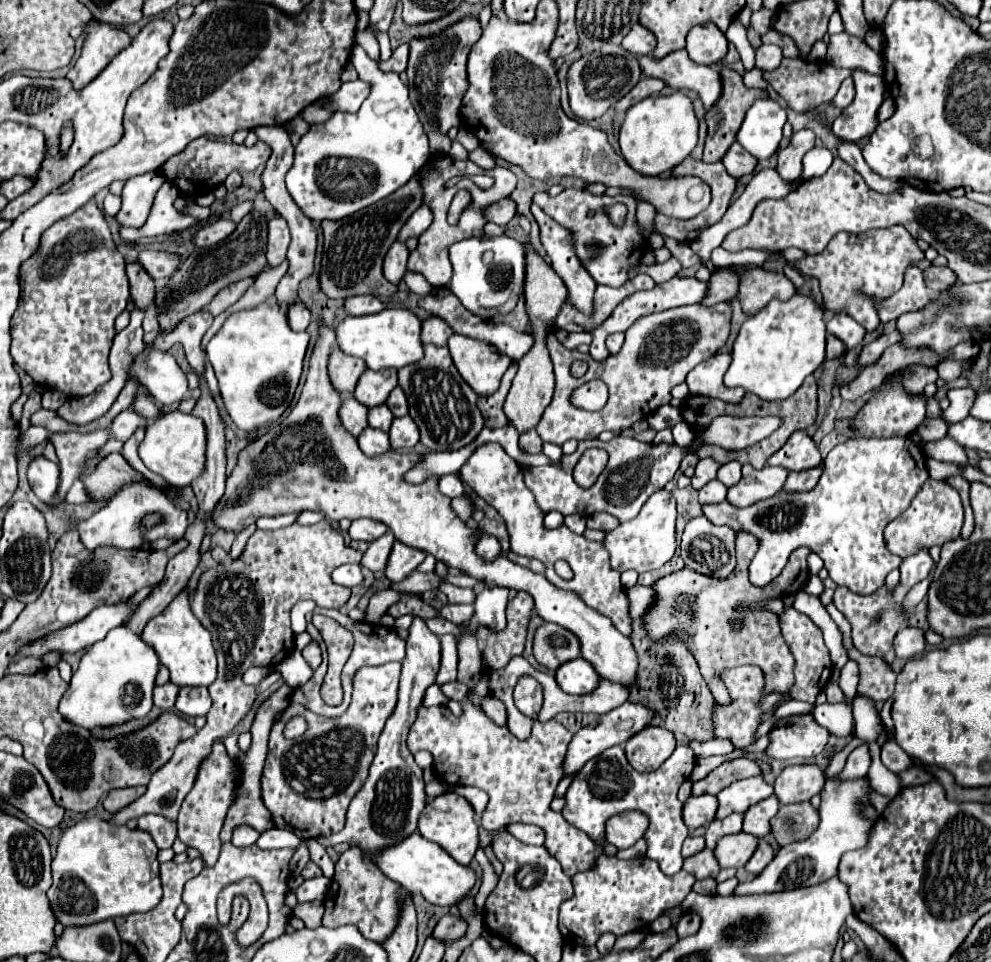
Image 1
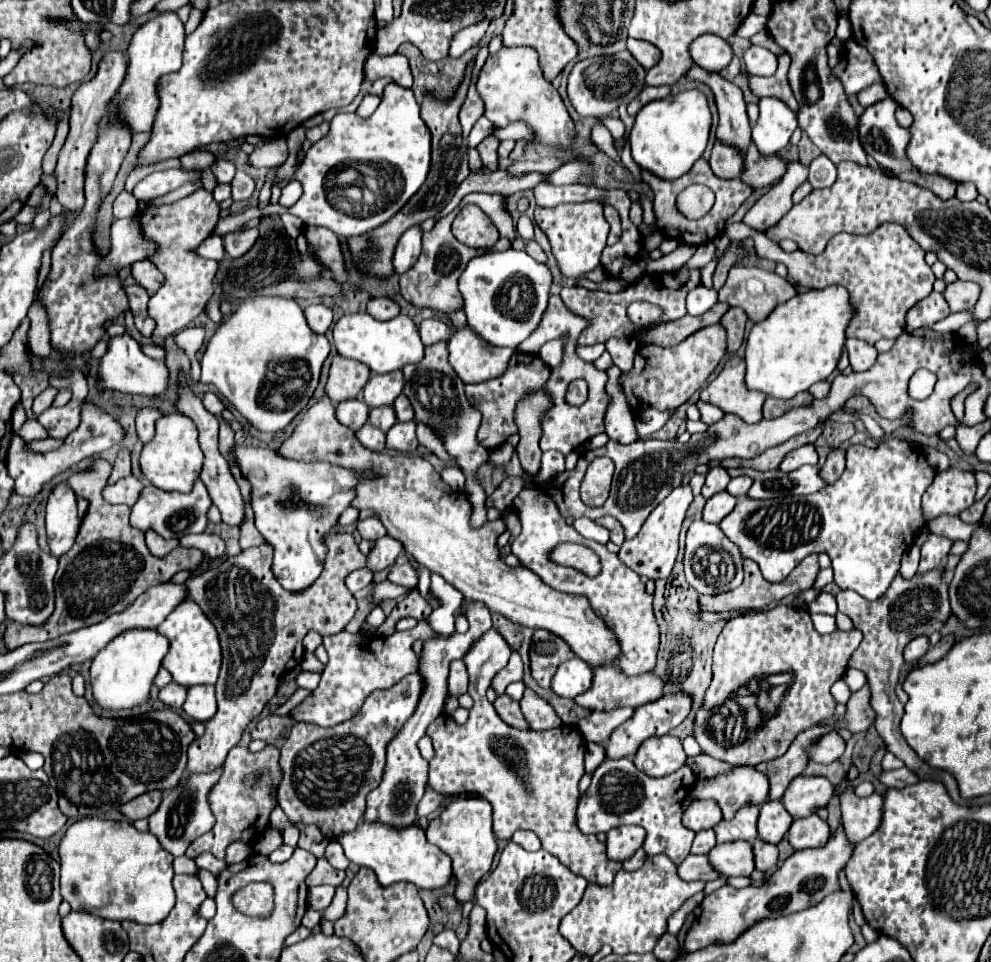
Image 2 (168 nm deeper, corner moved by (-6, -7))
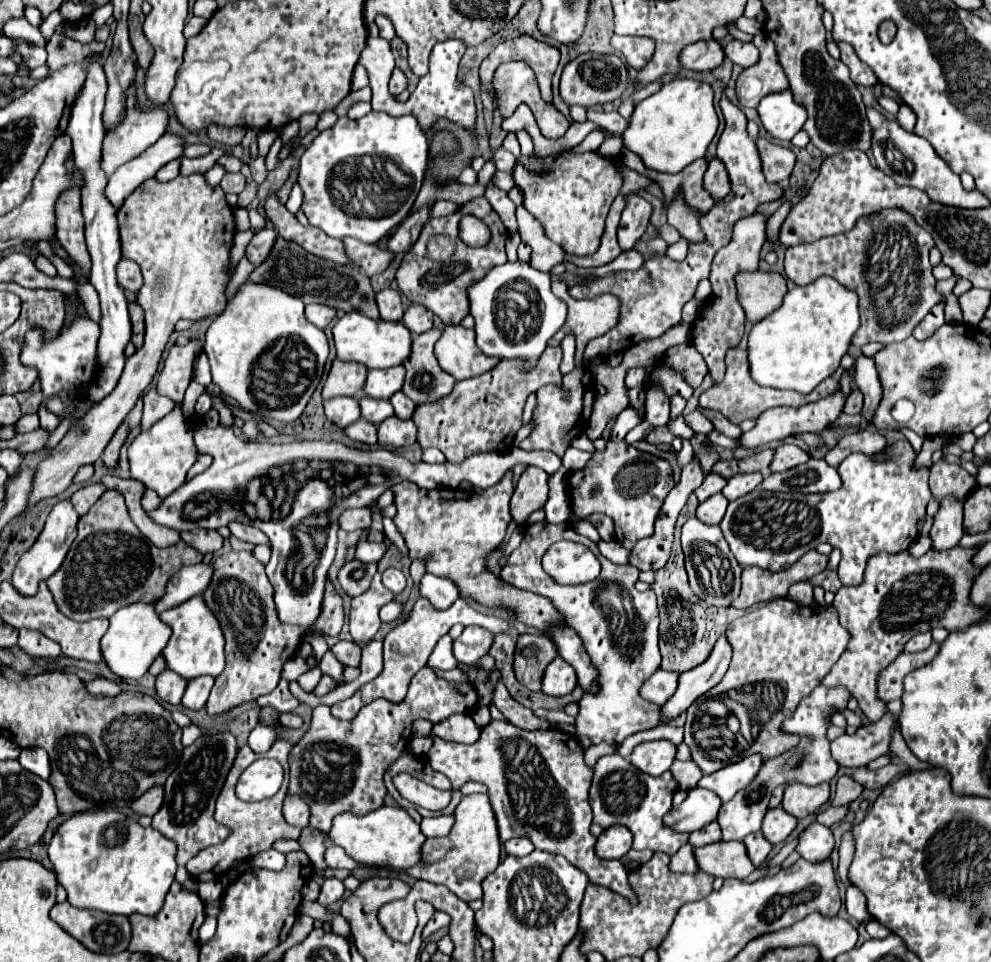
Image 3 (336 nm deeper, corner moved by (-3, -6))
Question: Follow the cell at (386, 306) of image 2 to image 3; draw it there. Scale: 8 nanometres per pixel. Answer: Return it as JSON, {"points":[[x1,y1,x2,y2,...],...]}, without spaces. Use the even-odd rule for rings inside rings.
{"points":[[384,289,376,295,378,301,378,309,380,309,380,317,384,321,402,321,404,315,404,307,402,307,402,299,400,293,394,289]]}

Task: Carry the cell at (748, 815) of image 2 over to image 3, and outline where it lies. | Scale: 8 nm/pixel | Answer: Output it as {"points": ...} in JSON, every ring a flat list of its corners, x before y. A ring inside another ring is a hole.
{"points":[[816,687,808,697,804,697,804,701,800,701,800,705,796,707,796,711,792,713,792,717,784,719,782,723,782,731,784,733,792,733,800,737,800,743,788,751,784,751,778,757,766,759,758,771,758,775,752,779,752,783,738,791,728,803,722,805,720,813,718,813,718,823,722,827,722,835,724,841,742,841,748,833,758,831,764,819,764,813,768,809,768,801,770,795,776,787,780,785,792,785,792,783,802,783,802,785,818,785,824,781,830,781,836,771,838,771,838,763,832,759,830,753,830,739,826,737,826,731,830,727,830,717,836,711,846,709,848,703,848,691,846,689,824,689,824,687]]}

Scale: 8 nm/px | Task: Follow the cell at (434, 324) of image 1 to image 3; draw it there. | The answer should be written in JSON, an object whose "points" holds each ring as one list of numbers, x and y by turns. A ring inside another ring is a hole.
{"points":[[408,305,408,309,404,311,404,319,402,323,414,333,414,335,420,335,428,329,432,329,432,319,434,319,434,313,422,305]]}

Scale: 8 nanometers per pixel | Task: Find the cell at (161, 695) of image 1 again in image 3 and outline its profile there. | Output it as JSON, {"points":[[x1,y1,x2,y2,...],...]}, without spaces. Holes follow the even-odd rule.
{"points":[[168,667,156,677,156,691,158,691,158,697,172,703,172,705,180,705,182,701,182,695,184,695,184,689,186,689,186,679,176,675,174,671,170,671]]}

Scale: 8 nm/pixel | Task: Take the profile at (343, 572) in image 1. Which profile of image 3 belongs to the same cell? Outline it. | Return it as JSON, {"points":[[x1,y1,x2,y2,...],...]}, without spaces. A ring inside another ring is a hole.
{"points":[[358,559,346,561,338,573,338,583,342,585,348,597,358,597,370,587,376,567,378,567,376,563,362,563]]}

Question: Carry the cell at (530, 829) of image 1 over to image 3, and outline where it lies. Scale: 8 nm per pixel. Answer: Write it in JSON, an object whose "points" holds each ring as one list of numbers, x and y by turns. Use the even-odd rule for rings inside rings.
{"points":[[518,837,518,839,510,839,504,843,504,849,508,855,514,855,514,857,524,857,524,855,530,855,534,851,534,845,526,839,526,837]]}

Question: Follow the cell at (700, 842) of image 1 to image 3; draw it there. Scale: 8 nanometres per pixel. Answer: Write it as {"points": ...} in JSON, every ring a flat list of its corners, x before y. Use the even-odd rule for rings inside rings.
{"points":[[712,821,706,827,702,827,700,831,690,833,690,843,694,847,702,847,702,845,708,845,708,843,716,843,720,839,722,839,722,831,720,831,718,821]]}

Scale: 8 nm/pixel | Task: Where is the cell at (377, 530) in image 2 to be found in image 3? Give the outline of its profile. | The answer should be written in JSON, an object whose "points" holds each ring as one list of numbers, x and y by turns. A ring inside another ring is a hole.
{"points":[[346,509,340,515,340,529,344,531,358,531,358,529,368,529,372,519,370,519,370,509]]}

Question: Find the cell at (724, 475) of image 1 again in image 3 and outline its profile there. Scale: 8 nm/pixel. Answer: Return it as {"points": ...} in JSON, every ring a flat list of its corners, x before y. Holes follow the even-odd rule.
{"points":[[742,473,742,475,734,475,728,479,728,485,722,489,722,495,728,501,734,501,746,493,750,493,752,489,756,489,762,483,764,475,762,473]]}

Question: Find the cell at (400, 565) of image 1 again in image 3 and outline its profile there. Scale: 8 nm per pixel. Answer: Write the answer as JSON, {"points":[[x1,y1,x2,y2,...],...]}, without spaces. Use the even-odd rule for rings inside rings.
{"points":[[388,567,388,569,384,571,384,575,382,575,382,583,384,583,394,595,398,595,398,593,402,593,402,589,406,587,406,577,404,577,404,573,402,573,400,569]]}

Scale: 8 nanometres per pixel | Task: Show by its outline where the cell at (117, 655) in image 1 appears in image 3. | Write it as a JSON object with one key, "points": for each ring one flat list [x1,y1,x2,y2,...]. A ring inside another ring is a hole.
{"points":[[142,601,132,603,128,607,122,607,110,617,110,627,102,637,104,661,122,679,138,681,148,671,152,661,162,653,170,635,172,635,172,629,158,617,152,603,142,603]]}

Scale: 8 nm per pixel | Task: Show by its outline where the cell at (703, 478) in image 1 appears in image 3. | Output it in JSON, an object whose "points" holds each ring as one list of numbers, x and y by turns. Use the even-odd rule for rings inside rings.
{"points":[[710,473,710,475,706,475,704,483,702,483,694,493,696,493,698,501,702,503,702,501,706,501,708,497,720,493,720,491,724,489,724,485,726,485,726,479,724,479,724,477,720,477,720,475,716,475,716,473]]}

